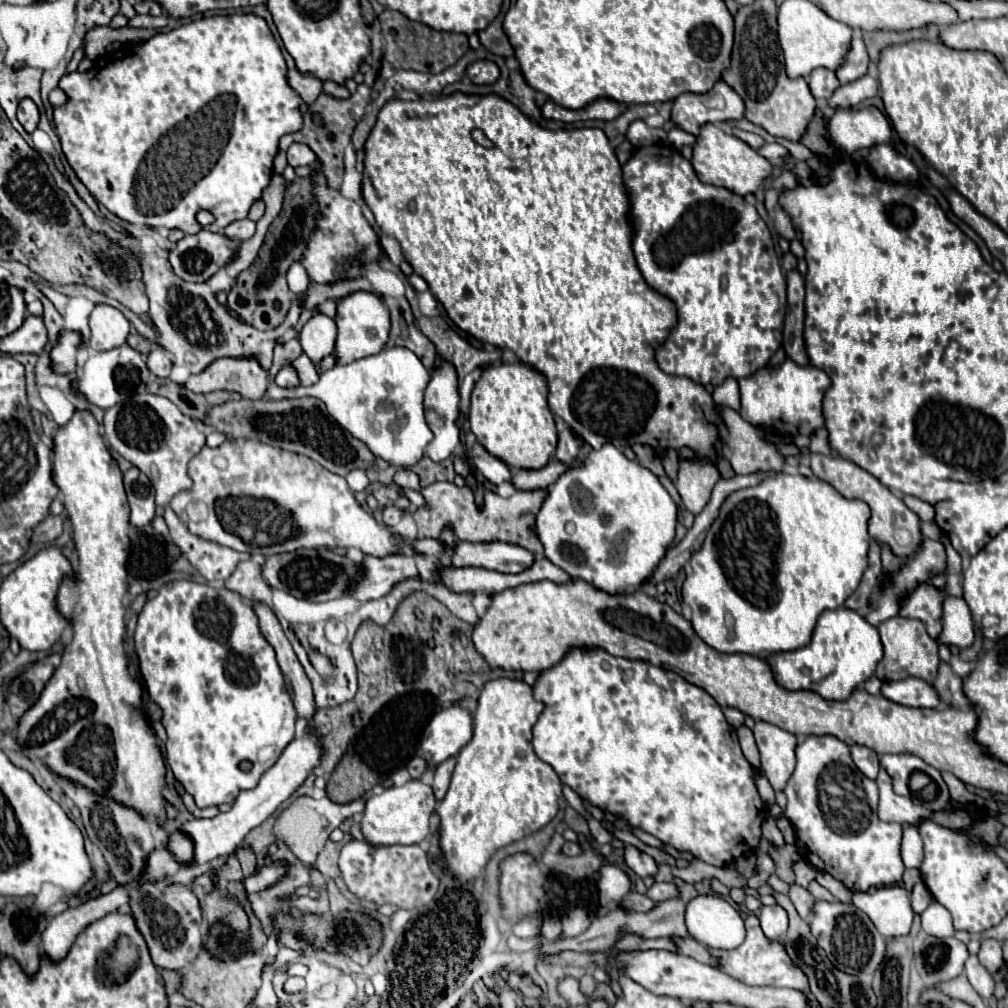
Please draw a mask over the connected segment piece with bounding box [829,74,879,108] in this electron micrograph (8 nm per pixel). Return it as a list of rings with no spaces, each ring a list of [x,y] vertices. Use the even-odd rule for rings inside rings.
[[[869,74],[849,82],[847,86],[839,86],[835,90],[835,94],[831,96],[829,104],[833,108],[849,108],[849,106],[857,106],[859,102],[863,102],[865,98],[873,98],[877,94],[877,80],[871,78]]]

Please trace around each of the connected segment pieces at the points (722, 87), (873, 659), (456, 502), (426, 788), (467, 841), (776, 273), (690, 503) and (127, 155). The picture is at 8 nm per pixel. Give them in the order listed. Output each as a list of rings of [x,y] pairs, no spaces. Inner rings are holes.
[[[721,80],[709,94],[681,94],[673,102],[671,120],[685,132],[699,136],[705,124],[741,120],[743,114],[745,104],[741,96]]]
[[[841,606],[837,610],[825,610],[819,616],[813,638],[807,646],[791,652],[771,654],[765,660],[775,676],[775,682],[785,690],[813,690],[823,700],[843,702],[853,690],[863,686],[873,676],[873,670],[881,658],[883,650],[877,628],[855,610]]]
[[[435,482],[423,488],[421,494],[427,506],[413,512],[413,518],[419,528],[419,538],[439,538],[443,526],[451,524],[455,528],[457,540],[471,540],[471,542],[503,540],[519,544],[535,552],[537,556],[543,556],[543,546],[535,532],[535,518],[537,512],[541,510],[541,502],[545,500],[543,490],[517,490],[511,498],[497,496],[495,498],[497,502],[493,502],[493,498],[487,498],[481,510],[473,502],[473,492],[467,486],[459,488],[453,482]],[[493,504],[497,504],[497,508],[493,508]]]
[[[409,780],[403,786],[385,788],[381,794],[373,794],[367,798],[367,806],[361,818],[361,832],[365,840],[373,846],[419,844],[427,840],[433,806],[435,806],[433,790],[429,784],[421,780]]]
[[[497,678],[487,682],[479,696],[479,704],[475,710],[473,738],[459,752],[459,760],[451,778],[449,792],[439,806],[441,850],[449,864],[449,870],[461,882],[469,882],[477,878],[495,850],[511,842],[523,840],[531,832],[541,830],[557,814],[557,800],[561,796],[561,780],[555,774],[555,770],[535,754],[531,744],[531,738],[533,738],[531,730],[537,722],[537,716],[543,712],[543,708],[545,708],[543,702],[535,700],[533,696],[533,686],[513,678]]]
[[[651,144],[635,150],[623,166],[623,180],[631,198],[637,266],[647,284],[671,298],[679,312],[677,328],[671,330],[667,342],[657,352],[661,370],[717,386],[729,376],[743,378],[765,366],[781,346],[787,284],[771,232],[755,206],[725,188],[703,184],[691,162],[667,144]]]
[[[681,450],[679,474],[675,480],[675,488],[681,496],[685,510],[699,514],[711,498],[711,490],[715,482],[721,478],[715,464],[699,464],[693,460],[691,450]]]
[[[229,14],[229,16],[211,16],[201,18],[189,24],[183,24],[167,34],[155,34],[147,42],[139,42],[133,46],[123,46],[115,52],[107,52],[99,56],[93,62],[93,68],[87,72],[73,72],[65,74],[59,80],[59,88],[67,94],[67,102],[63,106],[53,108],[53,118],[57,122],[57,136],[63,148],[63,154],[71,168],[75,170],[77,178],[87,186],[91,196],[103,204],[111,214],[117,218],[129,222],[129,224],[149,224],[149,226],[163,226],[163,228],[179,228],[187,234],[197,234],[203,226],[197,222],[199,210],[209,210],[215,216],[215,222],[205,226],[211,232],[223,230],[227,224],[239,218],[247,218],[247,212],[255,200],[261,198],[261,190],[269,184],[271,172],[273,172],[273,158],[279,150],[279,138],[291,132],[297,132],[301,128],[303,116],[299,112],[301,100],[293,90],[289,90],[285,82],[285,60],[279,50],[279,44],[275,42],[267,22],[255,14]],[[173,192],[177,194],[177,204],[187,206],[169,206],[173,202]]]

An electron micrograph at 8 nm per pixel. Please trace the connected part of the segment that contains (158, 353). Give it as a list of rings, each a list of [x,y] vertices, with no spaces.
[[[151,350],[151,354],[147,356],[147,366],[151,370],[151,374],[167,378],[171,374],[171,360],[167,356],[165,350]]]

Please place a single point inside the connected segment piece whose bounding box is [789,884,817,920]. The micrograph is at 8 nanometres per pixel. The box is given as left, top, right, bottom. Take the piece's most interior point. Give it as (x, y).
(802, 899)

